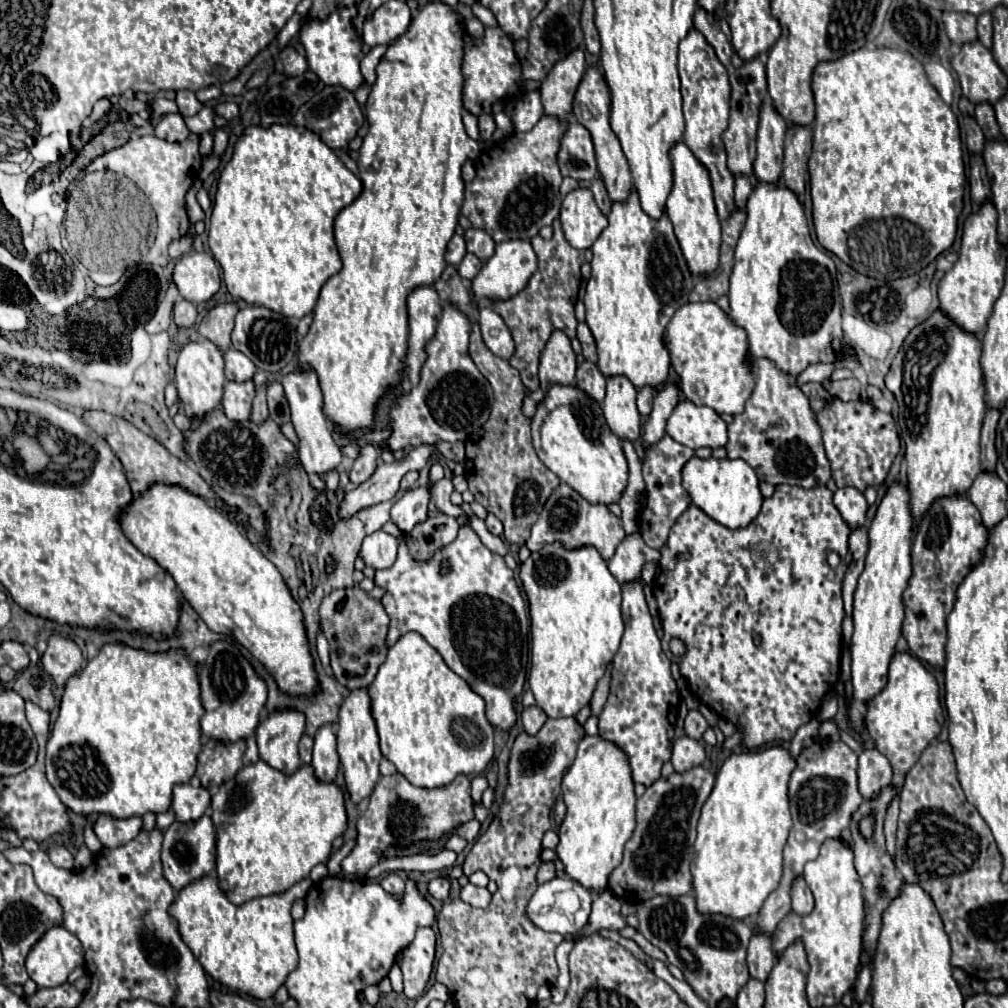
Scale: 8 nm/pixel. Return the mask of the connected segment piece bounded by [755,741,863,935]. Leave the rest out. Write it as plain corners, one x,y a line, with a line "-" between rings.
817,741
803,749
797,757
797,767
789,779
789,811
793,817
793,827
789,841
783,851
783,879
779,889
775,889
765,905
761,907
755,927
763,935
771,935
777,923
791,911
789,887
795,877
801,877
803,865
817,857
819,847
825,839
837,839
843,829
849,827
851,815
863,803
857,791
857,753
851,751
843,741

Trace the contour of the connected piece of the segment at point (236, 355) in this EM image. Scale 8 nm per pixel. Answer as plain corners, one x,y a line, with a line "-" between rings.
229,349
223,357
225,357
225,377
229,381
247,381
247,379
253,379
257,369
251,363
251,359
245,357
241,351

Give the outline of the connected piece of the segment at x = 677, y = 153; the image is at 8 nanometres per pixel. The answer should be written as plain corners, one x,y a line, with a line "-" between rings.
677,143
671,149
673,161
673,189
667,199
667,217
673,223
675,237
679,239
683,257
693,277
709,277
719,267
719,247
721,247
721,223
713,203
713,191
707,169
693,157
685,143

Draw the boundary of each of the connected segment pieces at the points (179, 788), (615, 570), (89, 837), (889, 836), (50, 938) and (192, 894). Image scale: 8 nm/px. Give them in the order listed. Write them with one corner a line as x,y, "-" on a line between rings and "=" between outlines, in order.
195,783
175,785
171,811
175,813
175,819
179,819
179,823
189,823
201,819
207,813
209,801
211,801
209,791
=
639,533
627,535
623,543
617,547
617,553
609,559
609,571
615,579
623,583
633,583
641,579
641,569
647,561
659,561
659,551
645,545
=
91,827
85,829
85,845
87,845
87,849
89,849
93,855
99,855
99,853
103,851
103,845
99,843
99,839
95,837
95,833
93,833
=
895,653
889,665
889,681
887,687
869,701
865,725
869,735
875,741
877,751
881,751
891,767
893,767
893,789
897,791
887,815
885,815
885,839
889,855
895,851
895,831
897,831
897,815
899,815
899,791
903,787
905,773
919,761
927,745
937,738
943,727
943,709
939,700
939,687
935,677
909,653
=
65,927
49,929
41,941
29,951
25,967
37,987
59,987
69,973
83,963
83,947
=
207,875
177,893
169,915
177,919
185,945
193,951
207,975
231,991
269,999
285,983
287,975
295,971
295,963
299,963
289,911
293,901
305,897
311,885
311,879
303,879
283,895
257,897
237,907
219,889
219,881

